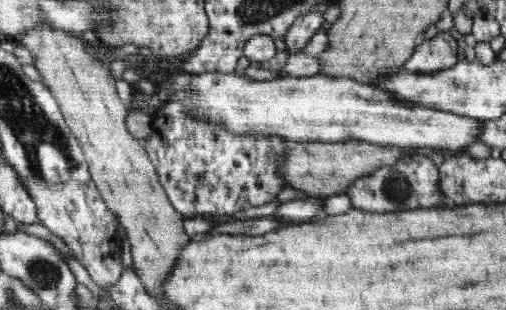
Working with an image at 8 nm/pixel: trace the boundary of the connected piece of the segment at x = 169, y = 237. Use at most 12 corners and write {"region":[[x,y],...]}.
{"region":[[23,33],[136,274],[161,294],[191,240],[83,38]]}

